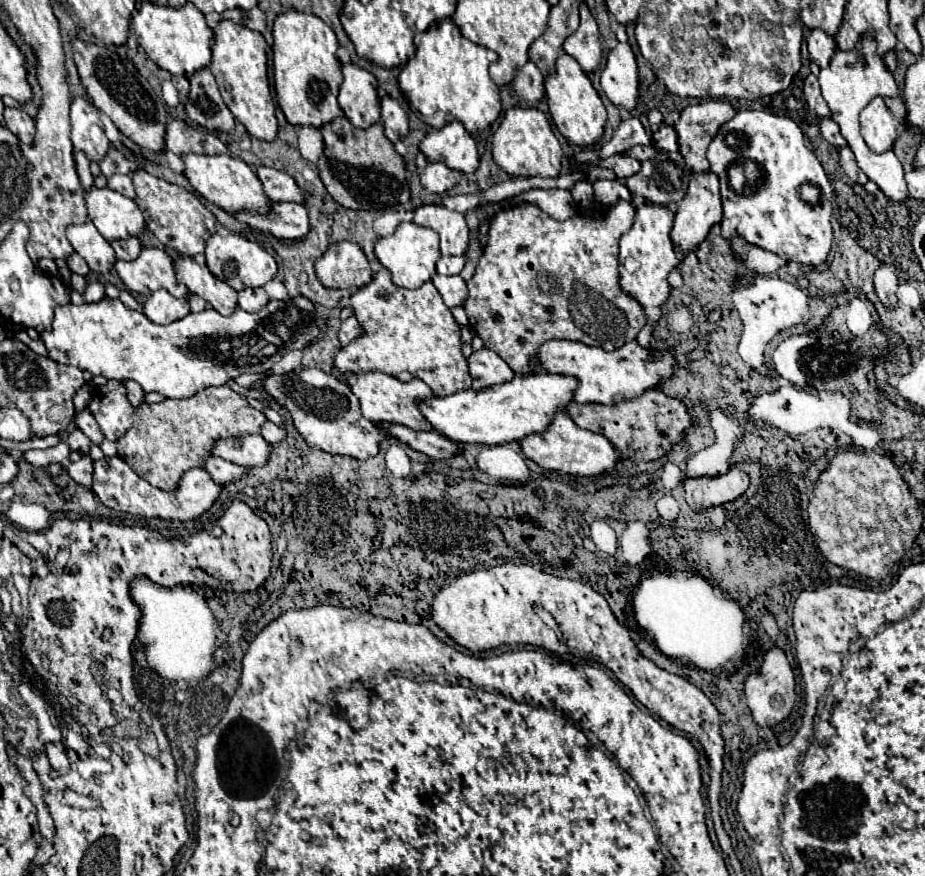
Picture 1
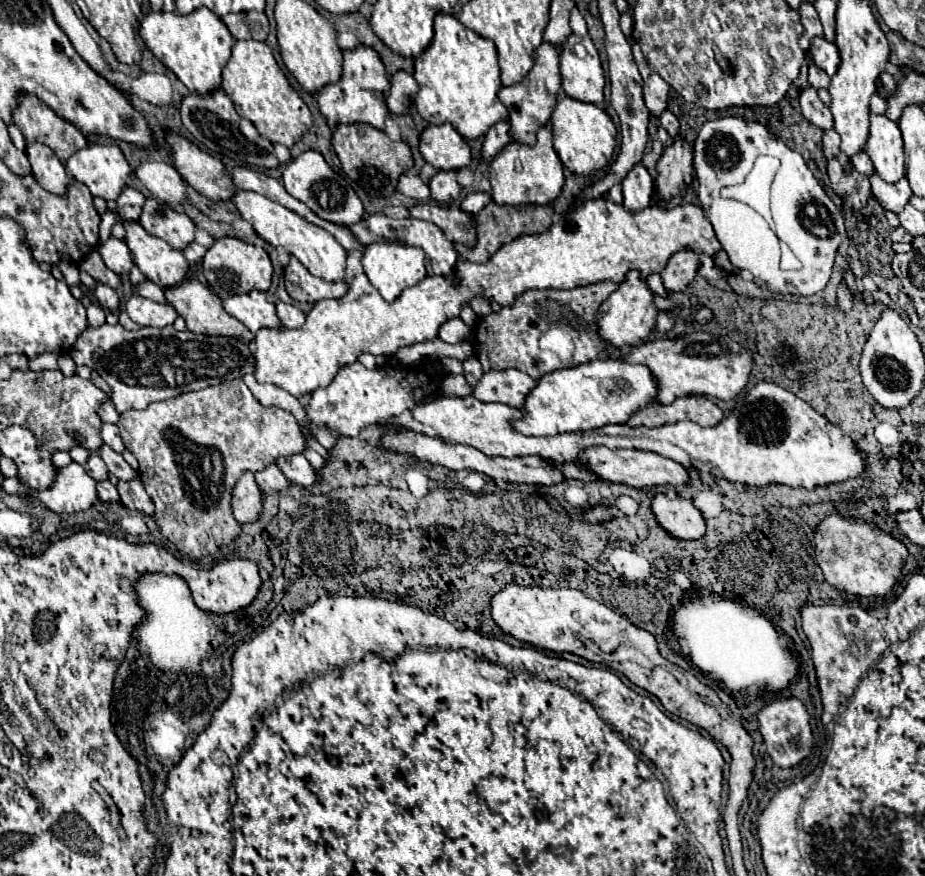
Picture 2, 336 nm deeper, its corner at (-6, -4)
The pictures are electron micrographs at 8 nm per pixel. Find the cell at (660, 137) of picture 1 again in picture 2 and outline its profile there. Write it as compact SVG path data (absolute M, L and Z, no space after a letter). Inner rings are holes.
M634 165L622 179L622 207L630 213L638 213L652 203L654 181L644 165Z

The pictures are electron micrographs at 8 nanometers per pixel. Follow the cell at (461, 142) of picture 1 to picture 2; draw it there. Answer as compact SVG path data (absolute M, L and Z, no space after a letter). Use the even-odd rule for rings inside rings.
M428 125L420 133L420 153L438 171L458 171L470 163L470 147L452 125Z

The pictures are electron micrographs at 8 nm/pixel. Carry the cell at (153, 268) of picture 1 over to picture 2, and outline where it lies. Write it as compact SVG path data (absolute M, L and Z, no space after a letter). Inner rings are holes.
M188 279L184 285L172 287L164 291L170 305L178 311L178 315L186 321L186 329L190 329L192 333L202 333L202 335L214 335L214 337L236 337L244 343L252 341L254 335L240 323L236 321L232 315L228 315L222 307L222 301L218 295L214 295L206 285L202 285L198 279Z

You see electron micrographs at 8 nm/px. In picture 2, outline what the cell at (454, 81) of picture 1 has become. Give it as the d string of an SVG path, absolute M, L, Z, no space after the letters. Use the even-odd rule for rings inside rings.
M438 13L434 17L434 39L428 49L414 61L414 79L420 87L414 105L422 119L432 125L450 121L464 139L476 139L508 117L506 107L498 99L500 69L496 47L464 27L454 15Z

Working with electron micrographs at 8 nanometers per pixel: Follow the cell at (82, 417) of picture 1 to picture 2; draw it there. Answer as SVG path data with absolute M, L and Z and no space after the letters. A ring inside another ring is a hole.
M102 445L102 447L100 447L100 457L104 459L108 471L110 471L112 475L116 475L120 481L132 481L132 479L138 477L138 471L134 471L134 469L124 461L124 457L122 457L120 453L108 449L108 445Z

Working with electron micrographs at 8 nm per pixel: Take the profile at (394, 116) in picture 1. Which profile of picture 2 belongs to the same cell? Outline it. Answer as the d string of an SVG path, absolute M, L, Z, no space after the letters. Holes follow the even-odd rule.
M398 71L390 77L390 83L392 83L392 87L390 87L390 93L386 97L388 109L396 115L408 113L410 105L412 105L412 95L418 93L416 79L406 71Z

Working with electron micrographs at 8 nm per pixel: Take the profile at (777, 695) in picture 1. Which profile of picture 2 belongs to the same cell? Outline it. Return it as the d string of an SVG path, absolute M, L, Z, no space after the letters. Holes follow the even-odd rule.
M794 697L774 701L758 713L758 723L760 723L760 733L764 737L764 743L766 743L766 751L778 767L782 767L782 769L796 767L802 759L806 759L810 755L812 729L810 729L808 711L802 701L798 701Z

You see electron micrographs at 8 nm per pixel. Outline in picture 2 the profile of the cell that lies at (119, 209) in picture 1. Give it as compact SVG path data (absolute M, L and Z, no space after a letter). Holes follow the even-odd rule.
M128 221L128 223L124 223L124 227L126 227L126 245L130 247L130 251L134 255L134 263L146 275L146 279L160 285L160 289L170 289L170 287L182 285L188 279L190 267L196 265L206 253L206 249L202 245L198 245L198 243L190 243L184 251L178 251L178 249L170 247L166 241L162 241L162 239L158 239L154 235L148 235L142 229L142 225L136 223L136 221Z

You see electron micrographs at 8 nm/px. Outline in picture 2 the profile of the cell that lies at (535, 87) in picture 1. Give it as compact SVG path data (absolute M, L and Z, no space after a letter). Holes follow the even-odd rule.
M500 121L500 123L496 123L486 133L486 139L484 139L484 145L482 145L482 159L484 161L492 161L508 143L510 143L508 123L506 121Z

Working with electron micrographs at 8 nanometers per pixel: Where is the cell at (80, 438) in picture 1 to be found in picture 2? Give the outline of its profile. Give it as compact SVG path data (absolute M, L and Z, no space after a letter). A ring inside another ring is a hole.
M94 451L94 453L90 455L90 459L86 461L84 469L86 469L96 481L104 481L104 479L108 479L108 467L106 467L106 463L102 461L102 457L100 457L96 451Z

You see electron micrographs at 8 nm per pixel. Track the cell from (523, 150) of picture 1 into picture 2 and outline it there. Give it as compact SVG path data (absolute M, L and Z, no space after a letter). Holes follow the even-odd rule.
M548 127L538 131L538 141L534 147L508 143L490 163L490 185L492 199L498 205L548 205L552 203L564 185L564 167L552 147L552 133Z

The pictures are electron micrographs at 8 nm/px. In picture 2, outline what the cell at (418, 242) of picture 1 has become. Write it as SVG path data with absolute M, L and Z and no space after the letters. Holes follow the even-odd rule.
M372 243L372 245L368 245L364 251L364 257L362 257L362 265L364 265L364 273L370 279L370 283L380 291L380 295L388 303L398 299L404 289L414 287L416 283L420 283L426 277L424 253L420 253L420 249L412 249L412 247L400 245L400 243Z

